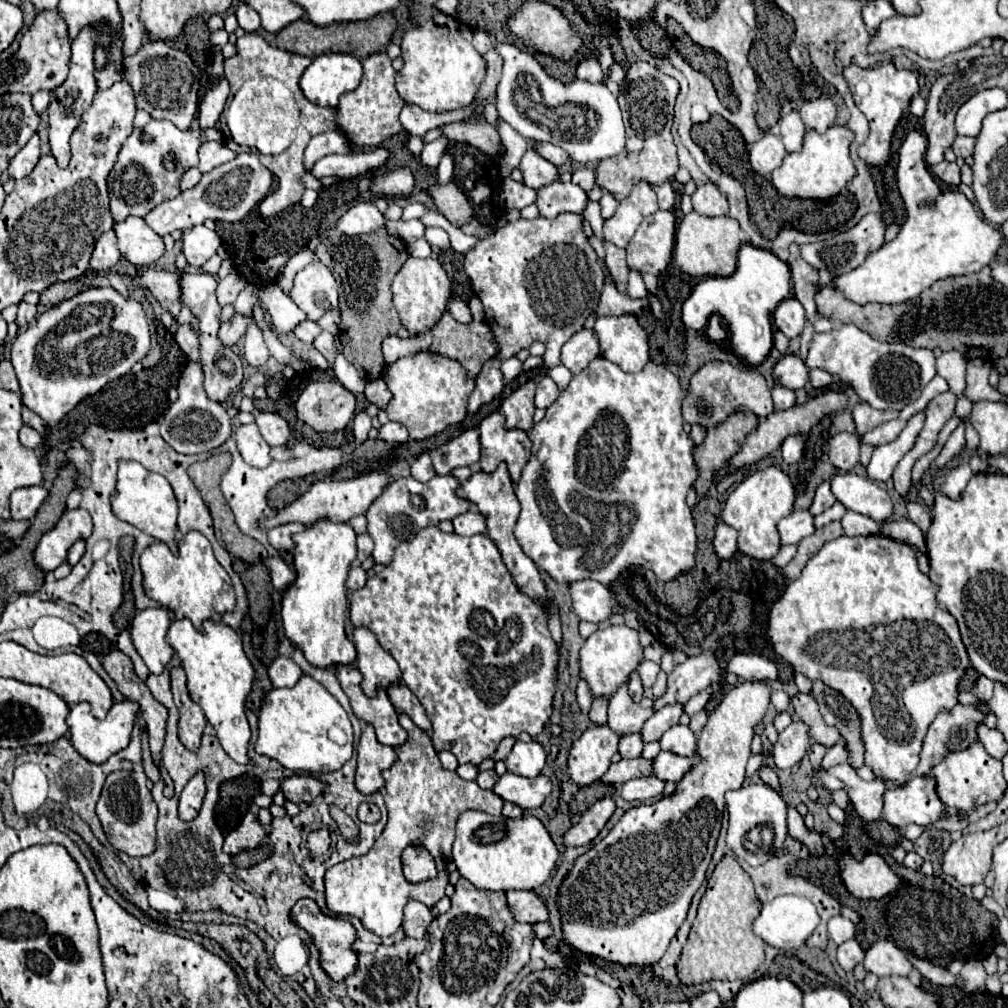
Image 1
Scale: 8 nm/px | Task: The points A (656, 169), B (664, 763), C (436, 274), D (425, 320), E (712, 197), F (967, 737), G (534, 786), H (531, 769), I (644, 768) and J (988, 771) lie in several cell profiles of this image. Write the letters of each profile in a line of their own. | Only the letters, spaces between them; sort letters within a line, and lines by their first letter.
A
B
C D
E
F
G
H
I
J

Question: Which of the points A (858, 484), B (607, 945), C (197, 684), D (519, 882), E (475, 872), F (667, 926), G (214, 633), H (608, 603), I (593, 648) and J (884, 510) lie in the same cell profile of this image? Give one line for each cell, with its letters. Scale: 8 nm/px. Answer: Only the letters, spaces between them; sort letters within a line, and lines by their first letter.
A J
B F
C G
D E
H
I

